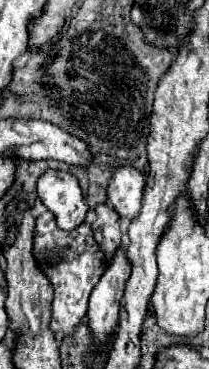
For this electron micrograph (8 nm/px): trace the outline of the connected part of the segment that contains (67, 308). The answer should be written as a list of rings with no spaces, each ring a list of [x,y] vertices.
[[[47,210],[35,220],[33,234],[33,258],[37,260],[41,272],[49,278],[53,286],[53,302],[51,302],[51,330],[63,330],[71,334],[77,324],[87,316],[87,300],[93,286],[99,282],[107,268],[107,258],[101,252],[99,244],[93,238],[91,226],[85,222],[83,226],[65,232],[55,224],[53,214]]]

